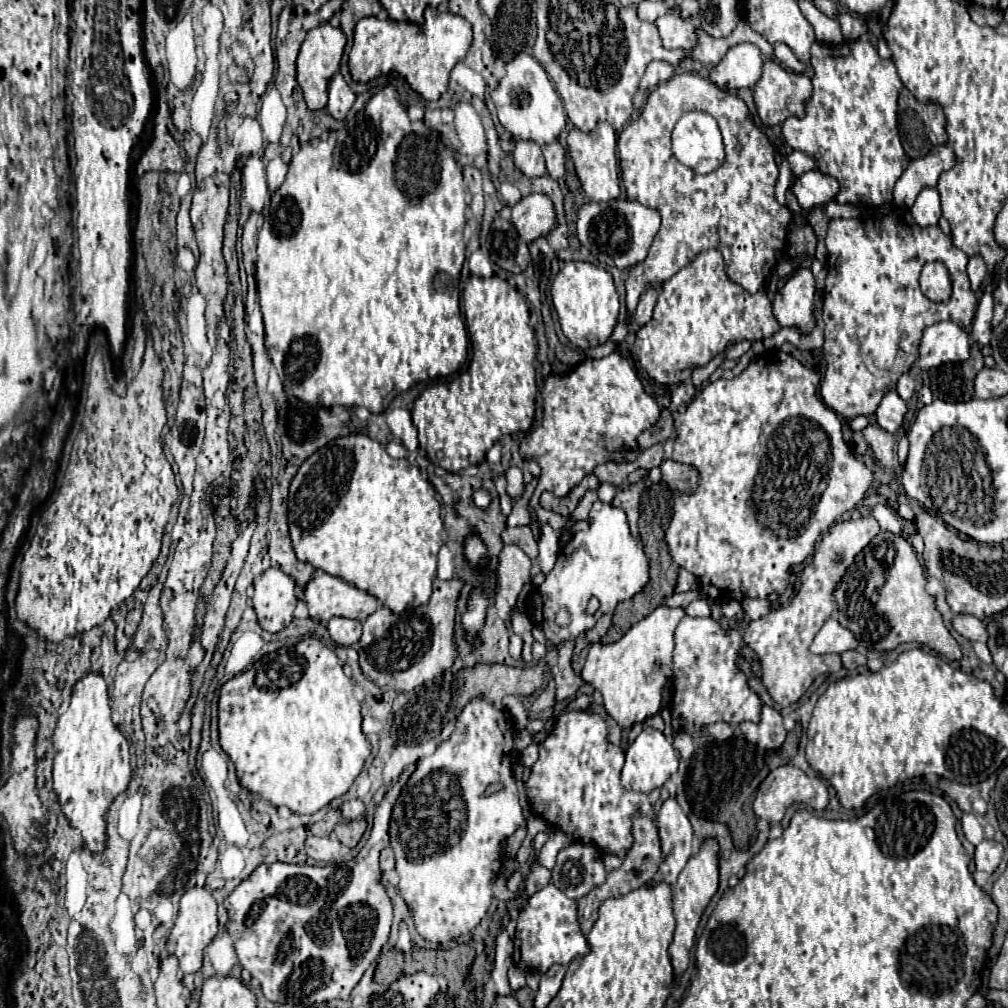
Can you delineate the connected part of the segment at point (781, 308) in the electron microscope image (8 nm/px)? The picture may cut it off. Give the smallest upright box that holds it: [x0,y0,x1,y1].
[773,268,815,330]

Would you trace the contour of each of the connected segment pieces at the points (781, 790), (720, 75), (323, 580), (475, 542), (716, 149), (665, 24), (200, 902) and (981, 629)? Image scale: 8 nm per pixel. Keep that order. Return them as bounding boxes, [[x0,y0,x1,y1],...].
[[753,764,829,822],[709,44,765,88],[305,572,379,622],[465,536,485,568],[673,110,725,174],[655,14,699,50],[167,886,217,974],[953,614,989,642]]

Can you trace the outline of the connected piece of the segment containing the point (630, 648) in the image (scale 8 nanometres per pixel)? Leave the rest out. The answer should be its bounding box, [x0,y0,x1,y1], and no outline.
[581,606,685,730]

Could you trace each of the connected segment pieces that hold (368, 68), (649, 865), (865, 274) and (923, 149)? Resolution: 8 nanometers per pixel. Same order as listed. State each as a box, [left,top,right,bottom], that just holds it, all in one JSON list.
[[349,8,473,100],[577,814,665,934],[819,208,977,418],[899,88,945,158]]

